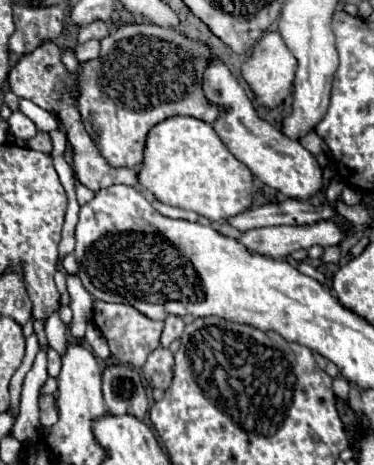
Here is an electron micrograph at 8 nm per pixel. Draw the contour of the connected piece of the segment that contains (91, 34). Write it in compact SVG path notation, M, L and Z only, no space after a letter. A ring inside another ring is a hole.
M96 20L96 22L92 22L92 24L80 28L78 42L82 44L82 42L88 42L88 40L102 40L102 38L106 38L108 34L110 34L108 26L106 26L102 20Z

